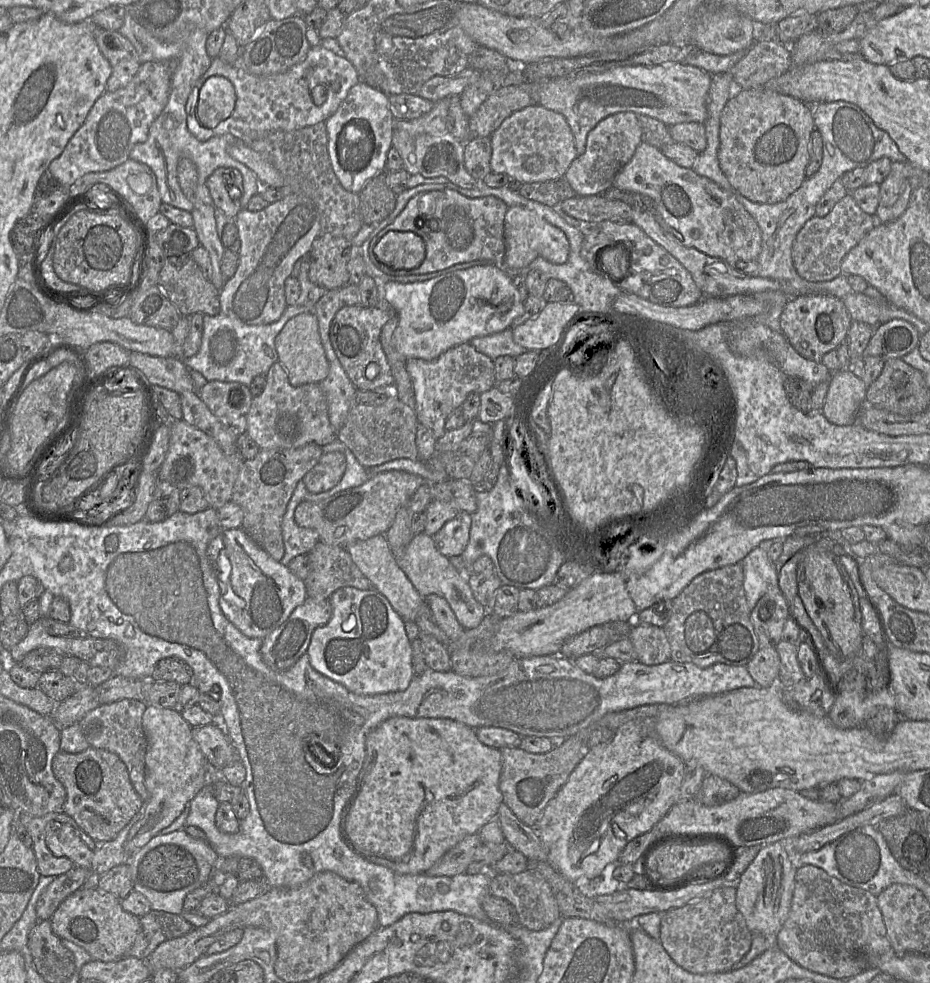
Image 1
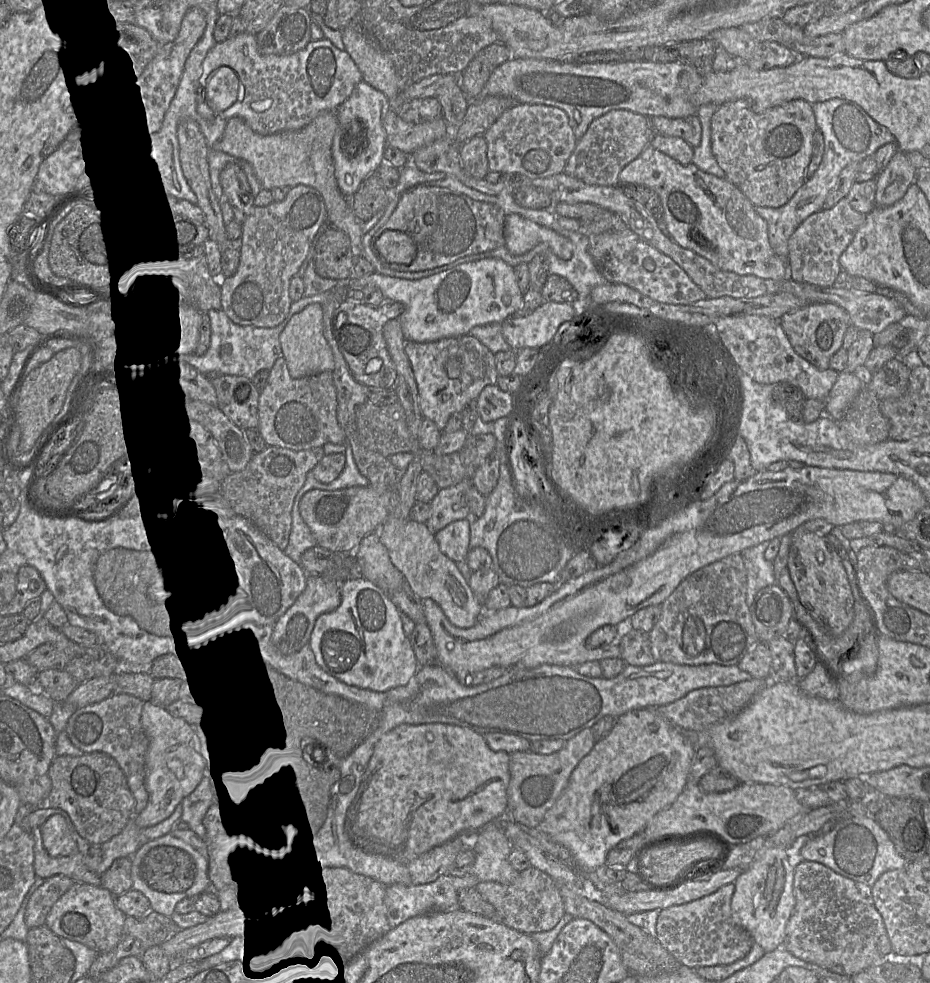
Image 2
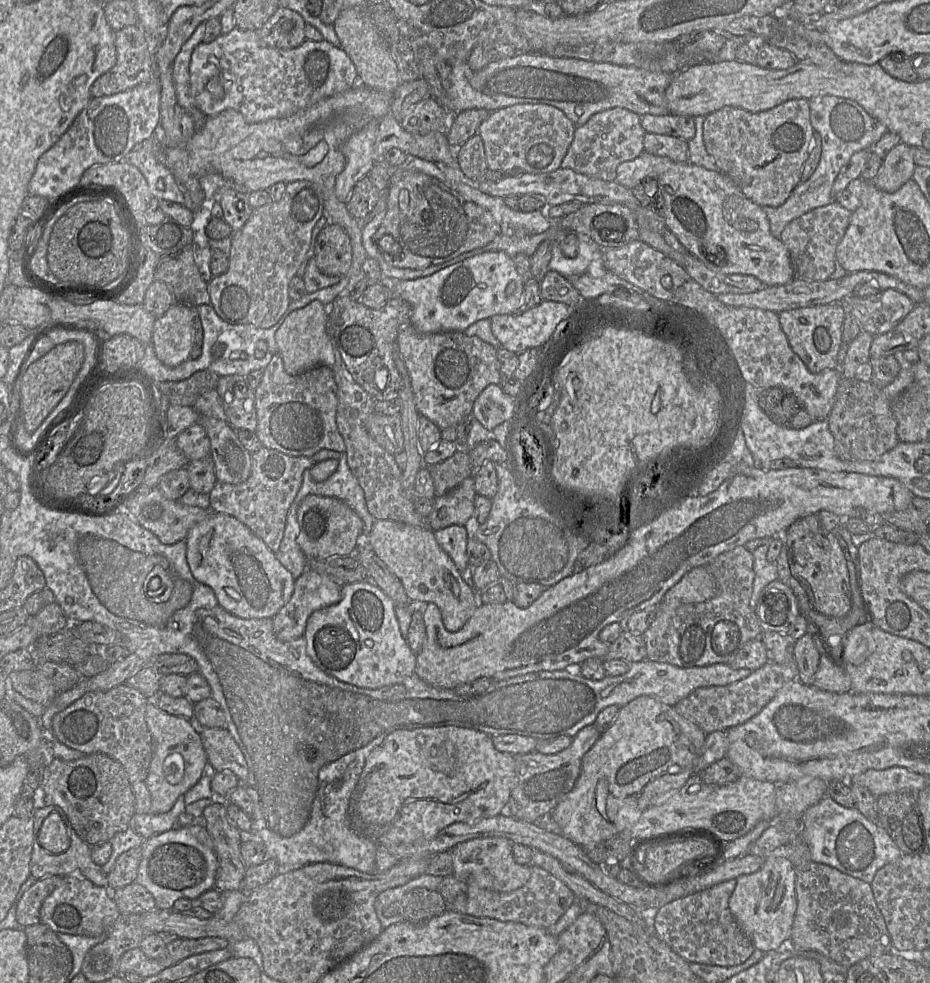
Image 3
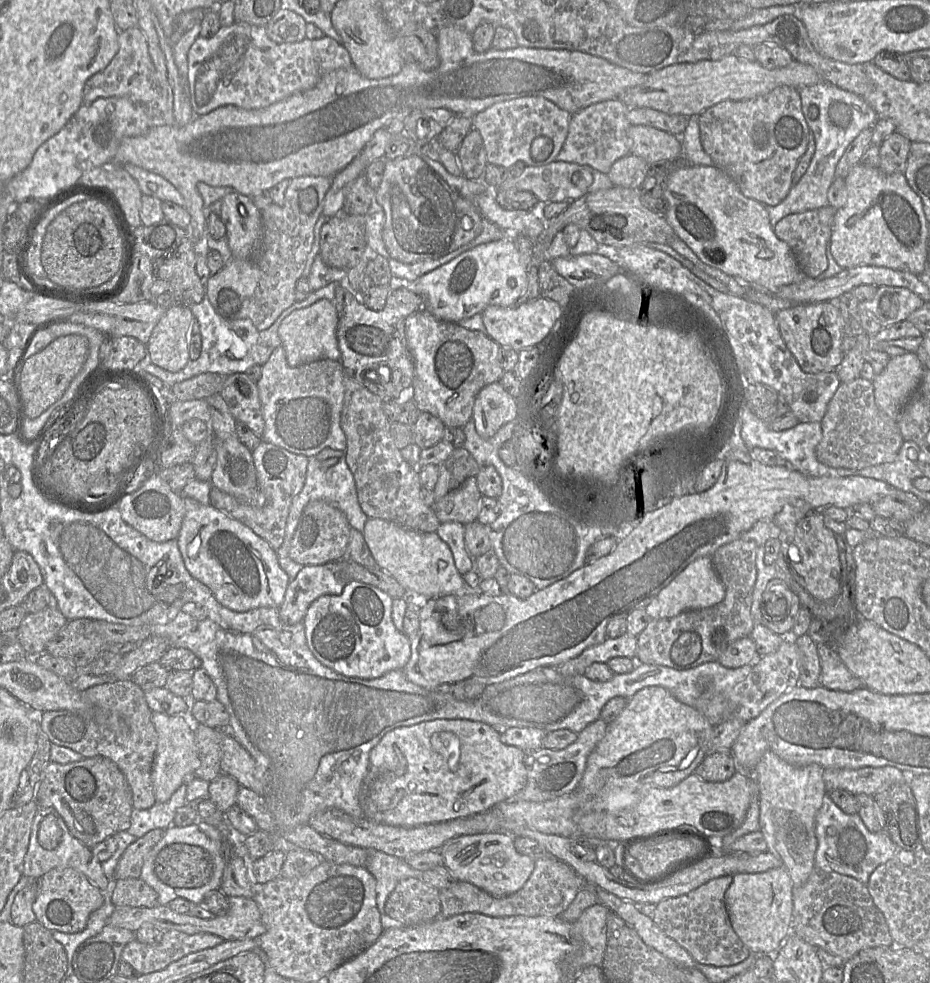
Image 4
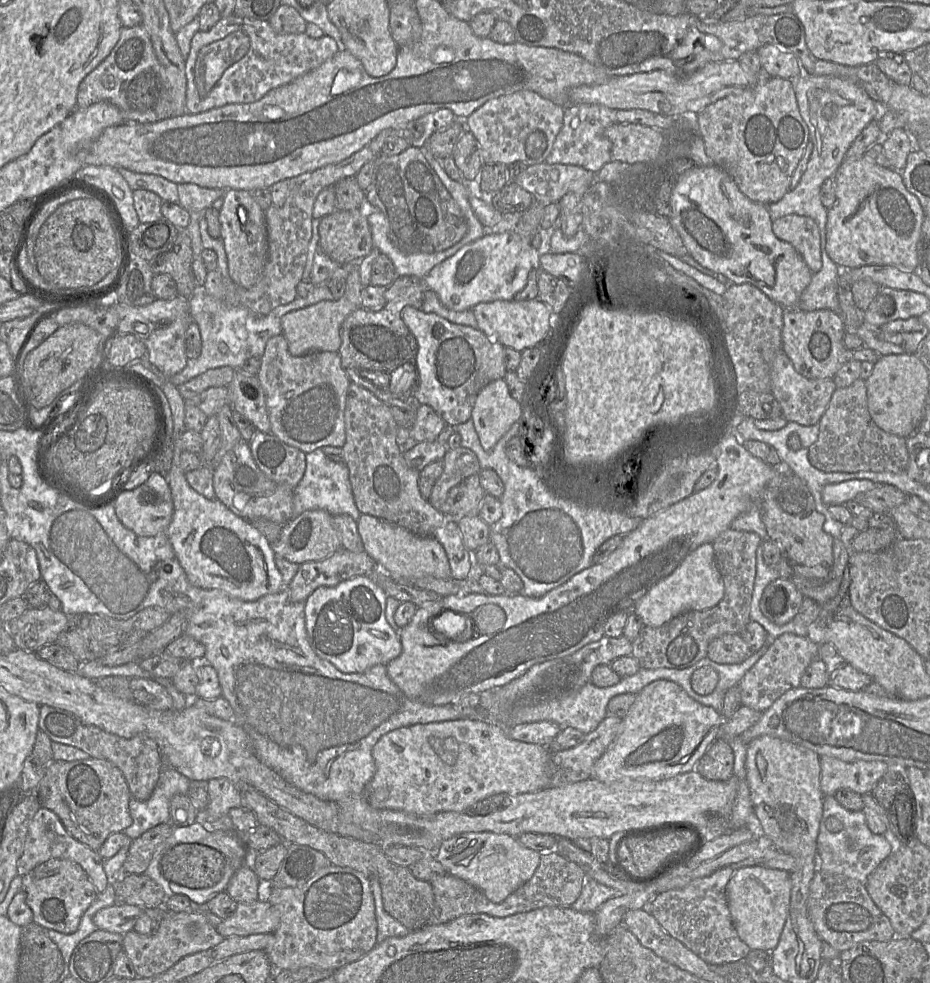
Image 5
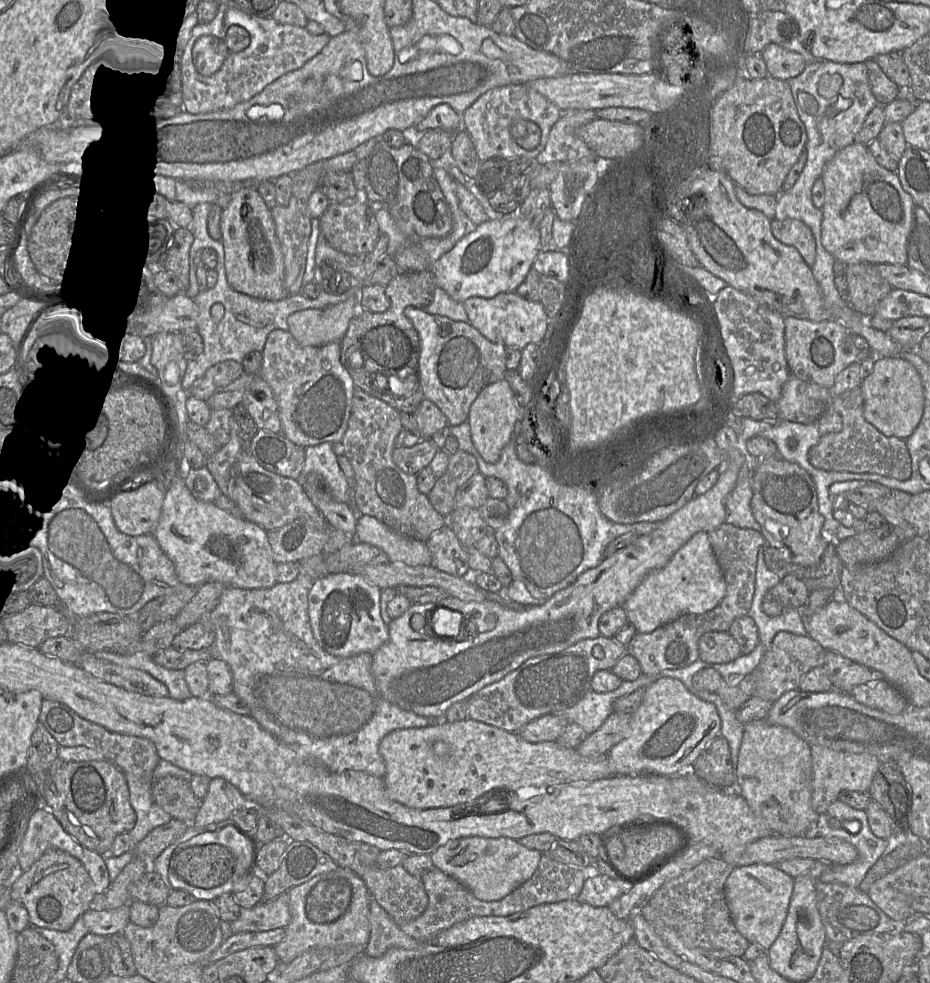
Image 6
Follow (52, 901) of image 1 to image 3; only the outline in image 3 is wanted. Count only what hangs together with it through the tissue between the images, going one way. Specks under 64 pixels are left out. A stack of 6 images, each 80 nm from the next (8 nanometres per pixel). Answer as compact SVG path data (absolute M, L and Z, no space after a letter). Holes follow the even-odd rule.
M62 876L38 879L21 897L16 909L18 923L27 927L41 923L40 909L44 900L62 883Z

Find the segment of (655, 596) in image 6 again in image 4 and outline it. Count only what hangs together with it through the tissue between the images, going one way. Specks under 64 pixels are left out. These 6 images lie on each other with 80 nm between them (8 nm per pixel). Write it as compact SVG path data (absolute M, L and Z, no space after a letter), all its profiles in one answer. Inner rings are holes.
M700 557L690 563L645 607L651 619L671 618L687 610L698 610L720 603L725 588L714 569L711 557Z

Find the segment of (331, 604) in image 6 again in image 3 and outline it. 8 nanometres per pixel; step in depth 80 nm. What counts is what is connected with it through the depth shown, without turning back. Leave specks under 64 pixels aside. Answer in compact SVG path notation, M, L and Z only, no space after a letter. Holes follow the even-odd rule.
M360 581L345 584L342 587L341 599L331 606L314 611L307 620L304 637L306 639L306 650L309 657L326 674L338 679L341 682L354 686L377 689L398 683L415 674L416 654L410 648L407 640L401 635L399 623L395 613L395 603L372 581Z

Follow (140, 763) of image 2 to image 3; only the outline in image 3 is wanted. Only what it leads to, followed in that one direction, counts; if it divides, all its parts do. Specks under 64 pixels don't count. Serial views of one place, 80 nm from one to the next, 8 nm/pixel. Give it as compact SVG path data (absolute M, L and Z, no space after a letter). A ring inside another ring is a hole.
M126 683L104 692L86 692L57 713L51 722L53 737L85 755L103 753L124 768L136 800L135 811L150 813L151 794L146 785L152 759L152 737L146 723L148 699Z

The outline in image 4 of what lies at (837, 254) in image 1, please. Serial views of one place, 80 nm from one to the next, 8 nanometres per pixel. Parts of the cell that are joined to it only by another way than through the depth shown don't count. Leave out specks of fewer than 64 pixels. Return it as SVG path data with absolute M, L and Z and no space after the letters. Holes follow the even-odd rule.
M828 205L802 213L789 214L780 219L773 228L776 236L790 246L802 272L807 277L818 278L828 267L826 250L831 239L836 211L837 209Z

